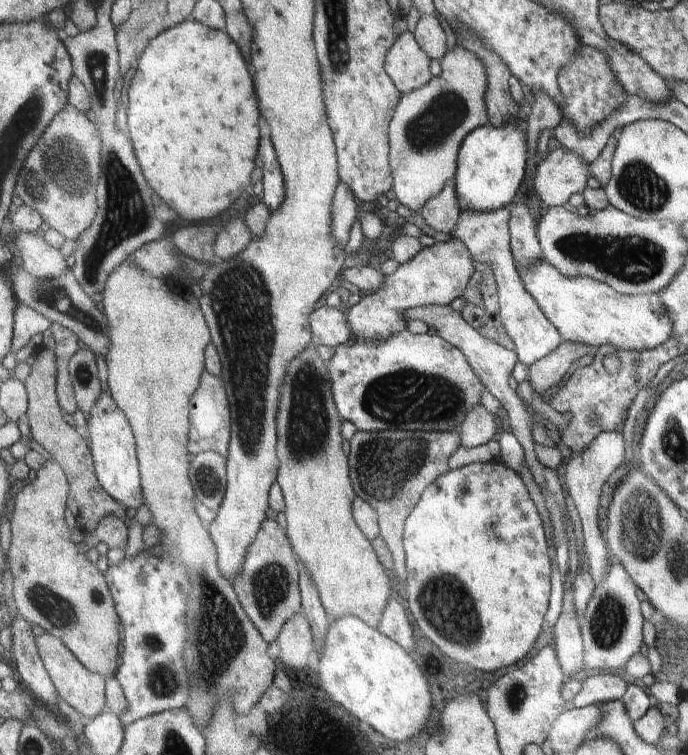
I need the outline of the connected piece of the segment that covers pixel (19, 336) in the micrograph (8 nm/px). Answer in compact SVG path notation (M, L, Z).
M18 304L14 324L13 352L29 346L36 334L52 328L54 322L30 306Z

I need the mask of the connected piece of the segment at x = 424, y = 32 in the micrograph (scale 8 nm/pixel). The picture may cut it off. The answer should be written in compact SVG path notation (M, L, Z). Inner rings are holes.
M421 15L414 30L414 35L421 48L431 59L440 61L447 54L449 38L447 38L447 32L443 30L443 26L436 16Z

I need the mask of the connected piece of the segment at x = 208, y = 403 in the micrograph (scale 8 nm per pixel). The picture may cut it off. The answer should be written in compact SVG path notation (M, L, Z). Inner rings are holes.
M206 368L201 375L201 382L196 394L191 399L192 430L189 435L188 451L197 456L205 451L215 451L227 458L232 442L232 409L224 380L215 376Z

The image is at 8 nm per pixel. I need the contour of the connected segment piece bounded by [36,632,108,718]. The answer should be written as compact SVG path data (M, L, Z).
M44 632L36 637L36 643L45 668L65 702L79 715L89 718L96 717L101 712L108 710L106 676L91 672L88 668L85 668L85 665L73 654L73 651L69 650L69 647L62 640L52 634Z

